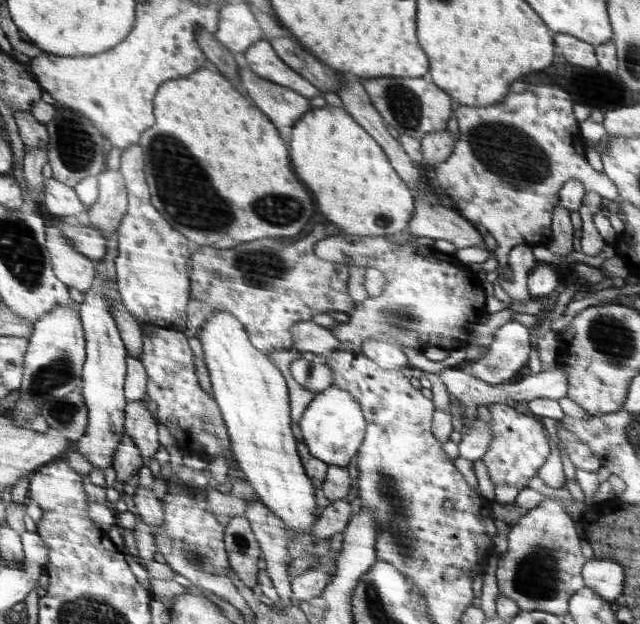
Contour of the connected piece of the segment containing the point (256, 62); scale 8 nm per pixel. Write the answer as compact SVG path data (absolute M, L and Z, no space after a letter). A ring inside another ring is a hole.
M264 38L256 41L244 51L244 55L253 73L257 73L273 83L292 89L306 98L323 95L320 88L310 80L305 79L300 72L295 73L295 69L290 68L276 54L276 50L269 40Z

